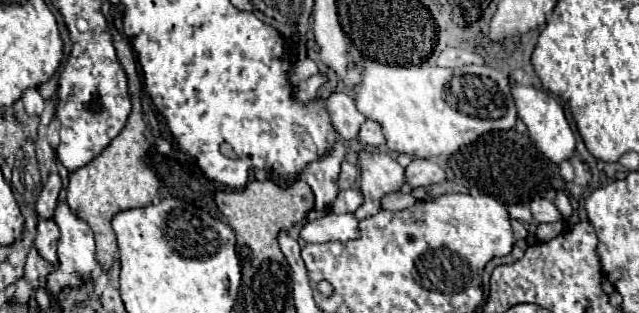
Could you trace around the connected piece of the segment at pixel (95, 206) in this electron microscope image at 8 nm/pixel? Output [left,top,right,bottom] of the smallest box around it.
[67,26,159,272]

